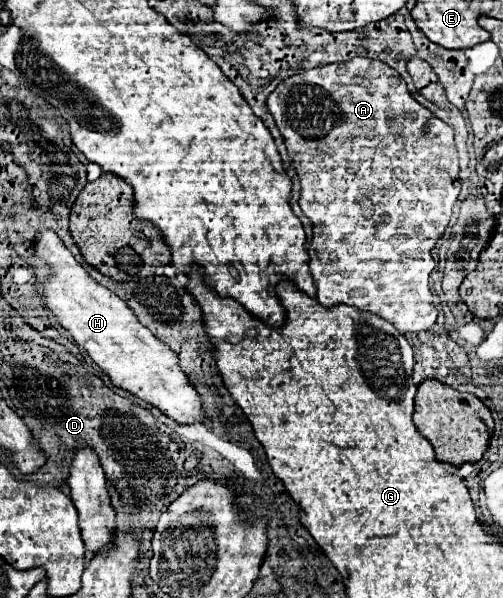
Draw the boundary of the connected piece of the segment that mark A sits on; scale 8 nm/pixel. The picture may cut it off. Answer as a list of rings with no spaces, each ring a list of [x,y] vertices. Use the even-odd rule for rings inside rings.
[[[354,57],[346,63],[330,63],[324,67],[316,67],[304,73],[298,73],[294,77],[284,79],[268,97],[268,109],[284,137],[288,155],[292,159],[292,165],[300,177],[302,191],[300,191],[300,207],[304,215],[314,225],[314,239],[310,243],[310,271],[318,289],[318,303],[324,307],[332,305],[352,305],[362,311],[380,315],[382,319],[390,321],[402,335],[416,333],[432,327],[438,319],[438,311],[434,307],[432,291],[428,277],[434,271],[436,263],[430,255],[436,241],[444,235],[444,229],[448,227],[452,207],[460,193],[460,181],[458,181],[458,153],[454,145],[454,133],[452,127],[448,127],[444,121],[434,117],[428,109],[424,109],[406,89],[404,79],[386,63],[366,59],[366,57]]]

